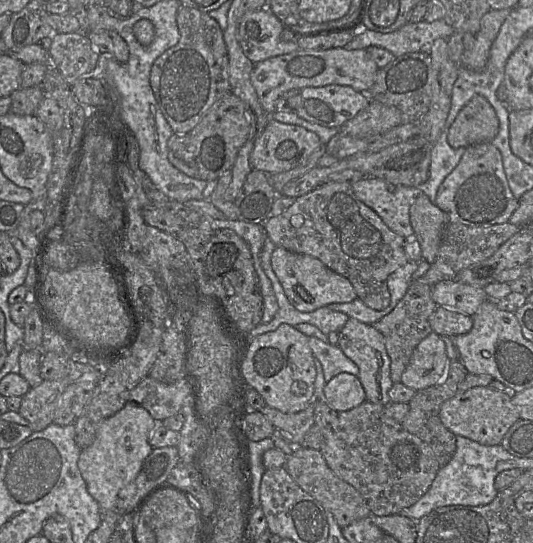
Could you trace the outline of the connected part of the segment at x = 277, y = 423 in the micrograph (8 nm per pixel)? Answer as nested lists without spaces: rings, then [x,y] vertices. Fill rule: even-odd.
[[[315,402],[310,403],[304,410],[296,413],[283,413],[265,405],[262,412],[274,425],[275,429],[288,434],[293,444],[300,444],[308,430],[314,423]]]

